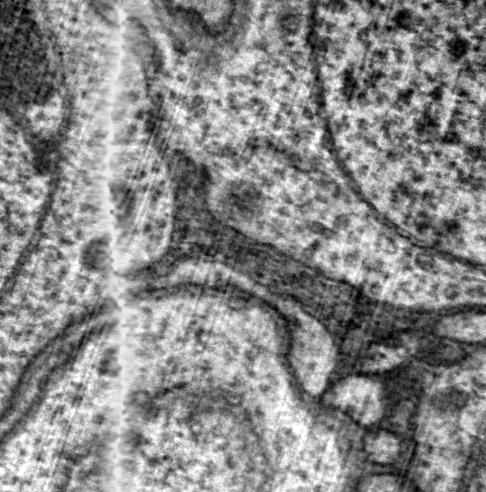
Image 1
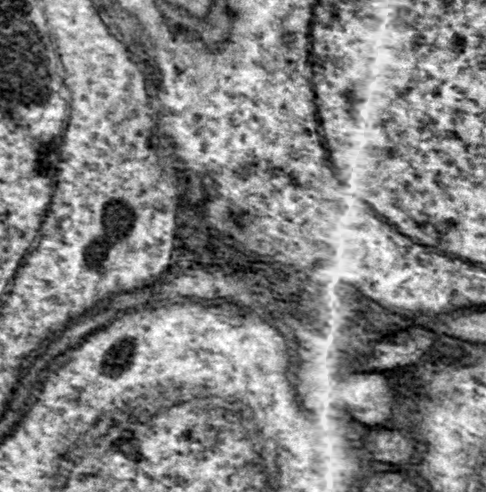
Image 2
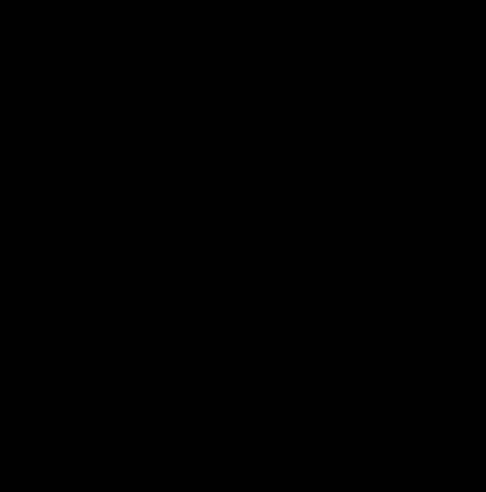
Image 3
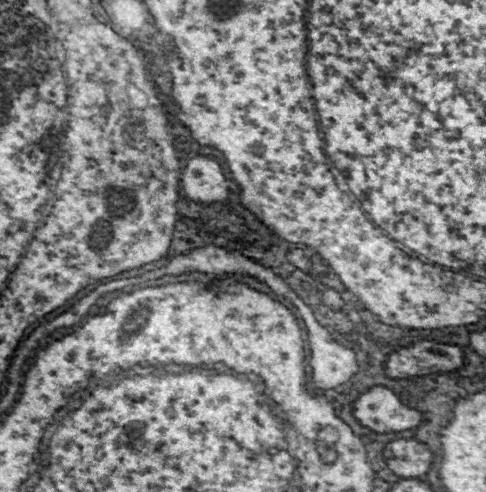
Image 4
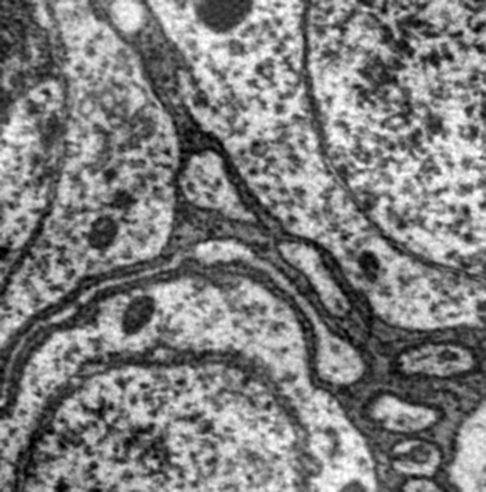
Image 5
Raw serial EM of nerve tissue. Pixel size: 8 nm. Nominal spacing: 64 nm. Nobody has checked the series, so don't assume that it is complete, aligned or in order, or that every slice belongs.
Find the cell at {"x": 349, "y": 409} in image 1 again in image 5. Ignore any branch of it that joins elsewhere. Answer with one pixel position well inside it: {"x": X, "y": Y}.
{"x": 396, "y": 415}

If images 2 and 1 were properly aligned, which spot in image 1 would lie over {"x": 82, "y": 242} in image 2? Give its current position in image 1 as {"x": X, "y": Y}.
{"x": 82, "y": 240}

